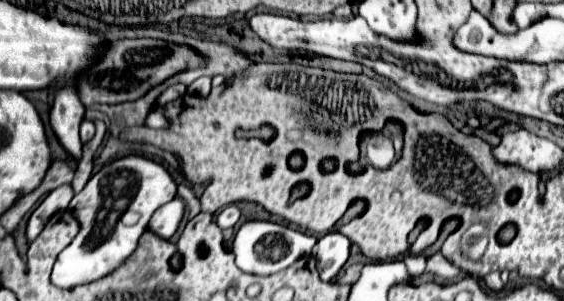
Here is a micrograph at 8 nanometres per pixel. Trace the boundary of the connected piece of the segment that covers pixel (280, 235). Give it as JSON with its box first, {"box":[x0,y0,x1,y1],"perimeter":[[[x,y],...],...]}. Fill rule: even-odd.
{"box":[231,219,315,275],"perimeter":[[[251,219],[251,221],[245,221],[235,233],[231,249],[235,253],[235,263],[241,271],[253,273],[253,275],[271,275],[271,273],[279,273],[287,269],[289,265],[293,265],[299,259],[299,255],[311,253],[313,245],[315,245],[313,235],[289,229],[279,223]]]}

